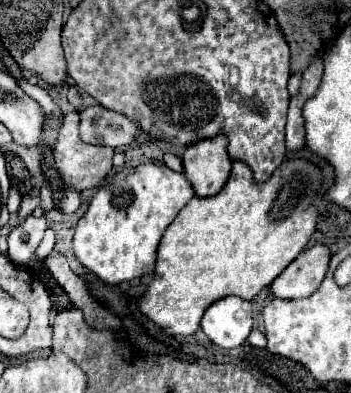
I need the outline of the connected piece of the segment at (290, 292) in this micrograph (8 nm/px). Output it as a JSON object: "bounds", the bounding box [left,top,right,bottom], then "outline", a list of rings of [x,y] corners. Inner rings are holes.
{"bounds":[270,246,330,300],"outline":[[[312,246],[304,250],[274,282],[270,284],[270,296],[282,300],[308,298],[322,284],[330,262],[326,246]]]}

